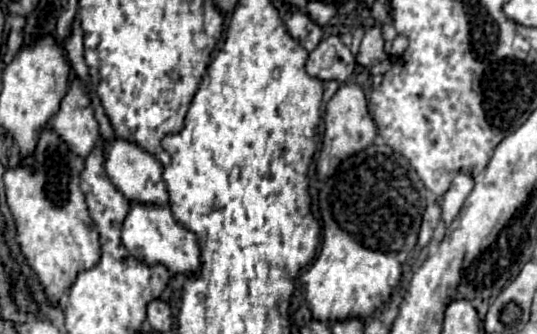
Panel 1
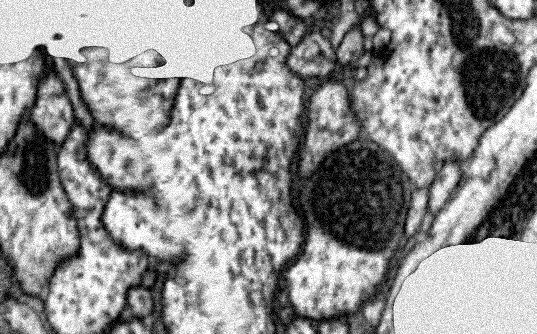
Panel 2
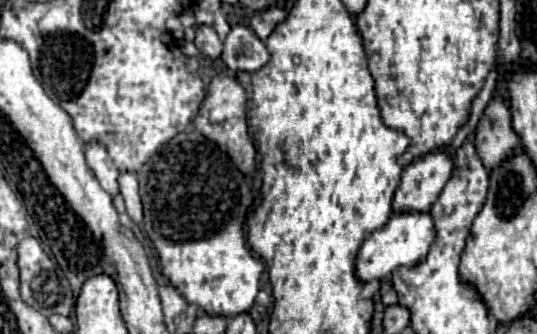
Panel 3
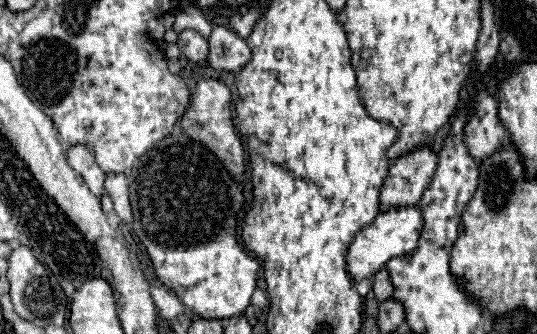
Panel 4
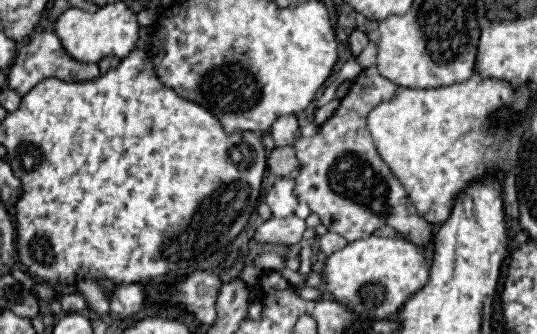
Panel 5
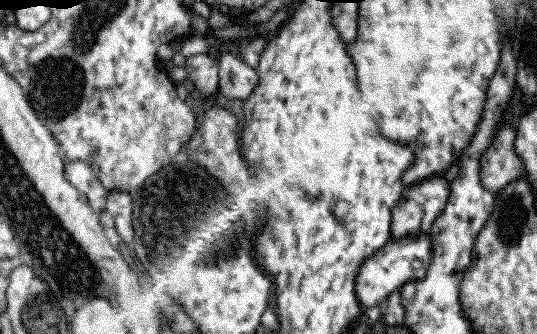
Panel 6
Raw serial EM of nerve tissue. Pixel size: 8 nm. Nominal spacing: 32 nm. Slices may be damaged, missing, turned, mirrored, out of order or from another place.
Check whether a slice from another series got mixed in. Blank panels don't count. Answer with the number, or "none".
5

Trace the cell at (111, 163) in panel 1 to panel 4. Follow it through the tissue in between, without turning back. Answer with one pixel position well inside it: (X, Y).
(410, 176)

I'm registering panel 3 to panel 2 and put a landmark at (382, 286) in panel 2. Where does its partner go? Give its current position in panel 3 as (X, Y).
(163, 276)

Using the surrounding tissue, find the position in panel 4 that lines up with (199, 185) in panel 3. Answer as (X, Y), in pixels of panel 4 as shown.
(188, 187)

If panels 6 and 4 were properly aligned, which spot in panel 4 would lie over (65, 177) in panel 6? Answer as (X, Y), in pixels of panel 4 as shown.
(60, 157)

